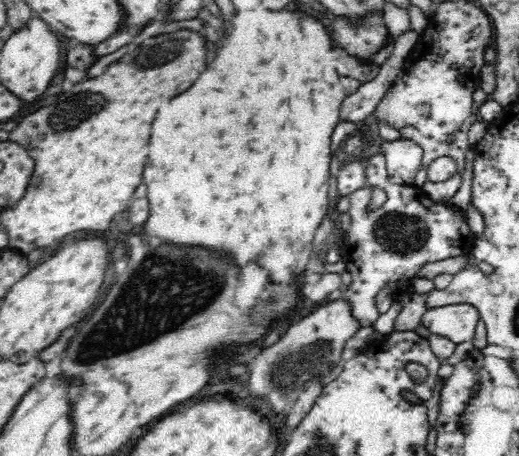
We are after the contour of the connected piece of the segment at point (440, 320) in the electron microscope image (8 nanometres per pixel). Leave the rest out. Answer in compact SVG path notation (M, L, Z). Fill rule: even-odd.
M460 303L430 308L422 314L420 323L430 333L447 337L458 344L472 341L479 319L479 311L473 305Z

